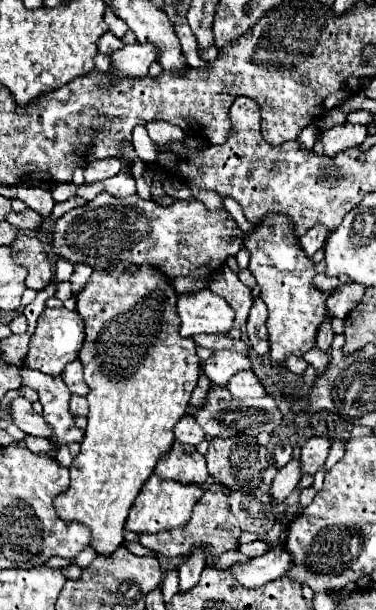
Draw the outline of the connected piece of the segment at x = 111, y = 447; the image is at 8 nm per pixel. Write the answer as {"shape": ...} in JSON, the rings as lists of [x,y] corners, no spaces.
{"shape":[[[120,261],[106,269],[94,269],[86,287],[76,295],[76,311],[84,319],[86,339],[80,349],[84,365],[84,381],[90,387],[88,427],[80,453],[72,461],[70,489],[62,493],[54,505],[58,515],[66,521],[78,521],[92,531],[92,547],[98,555],[110,555],[124,541],[124,521],[140,493],[144,481],[152,475],[160,457],[174,443],[174,425],[184,417],[190,395],[198,383],[200,359],[192,337],[180,337],[180,317],[176,313],[178,295],[172,279],[154,265],[140,265],[132,271],[128,261]]]}

